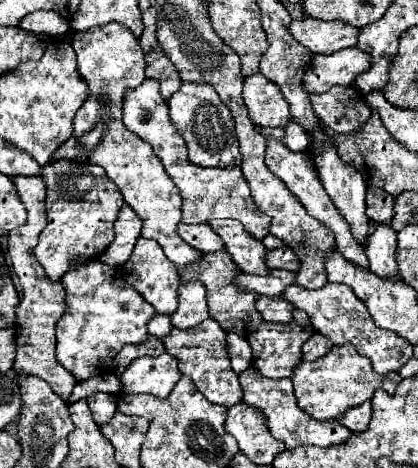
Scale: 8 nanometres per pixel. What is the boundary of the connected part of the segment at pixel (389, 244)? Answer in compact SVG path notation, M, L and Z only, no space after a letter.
M379 224L373 234L367 236L365 254L369 258L369 270L377 276L399 276L397 274L397 232L389 224Z

